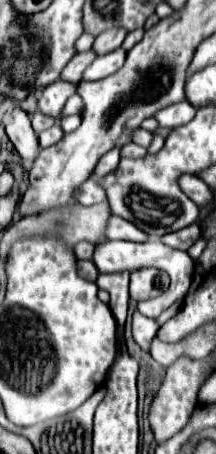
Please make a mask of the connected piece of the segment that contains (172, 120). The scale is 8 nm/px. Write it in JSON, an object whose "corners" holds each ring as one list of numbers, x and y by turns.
{"corners":[[183,100,183,102,179,102,179,104,173,104,173,106,165,108,165,110,161,110,161,112,157,114,157,122,159,122,159,126,177,128,177,126,189,122,189,120,195,116,195,112,197,112,197,110,195,110,187,100]]}

